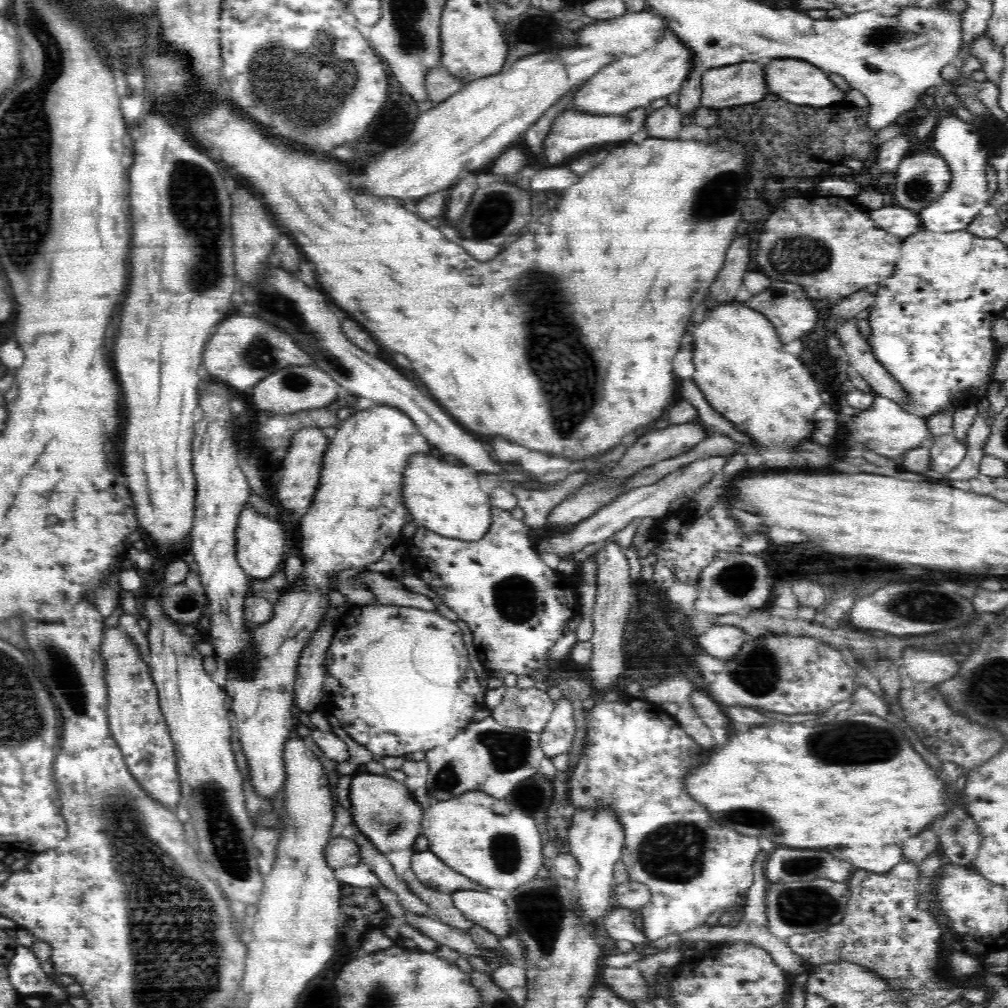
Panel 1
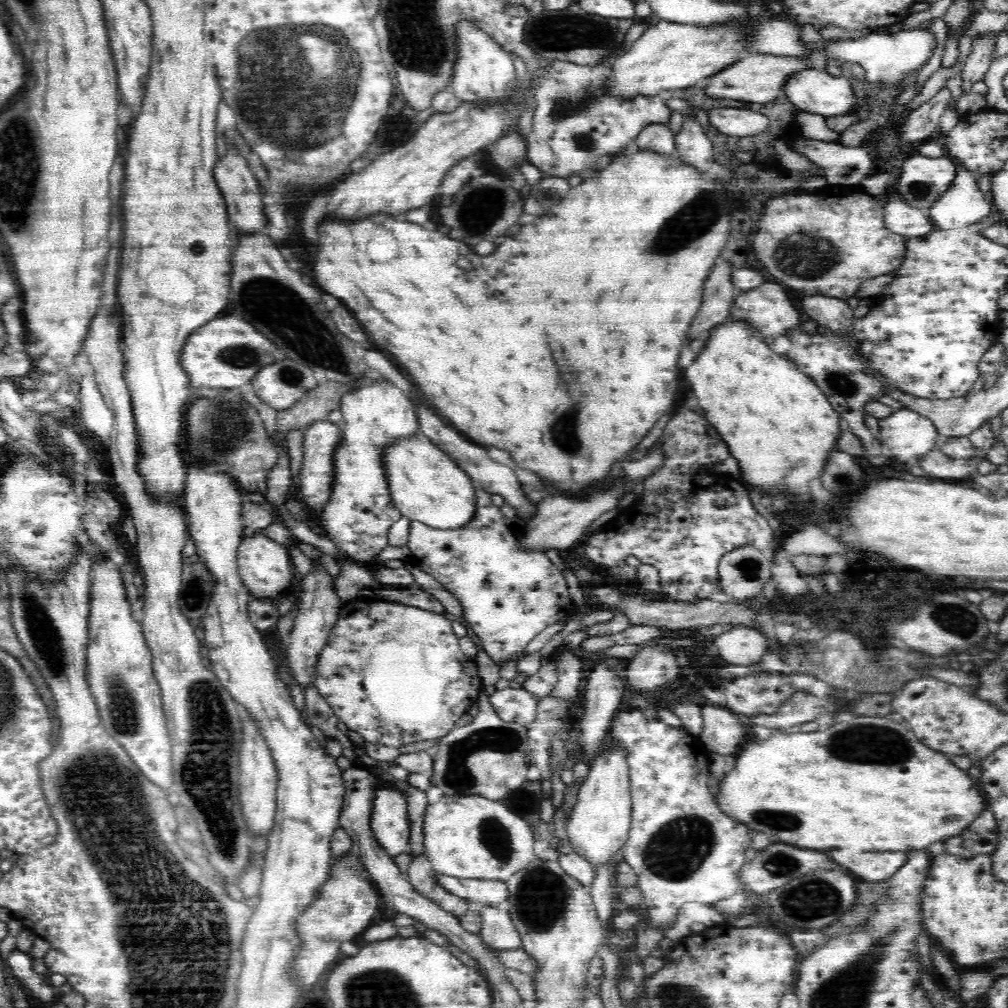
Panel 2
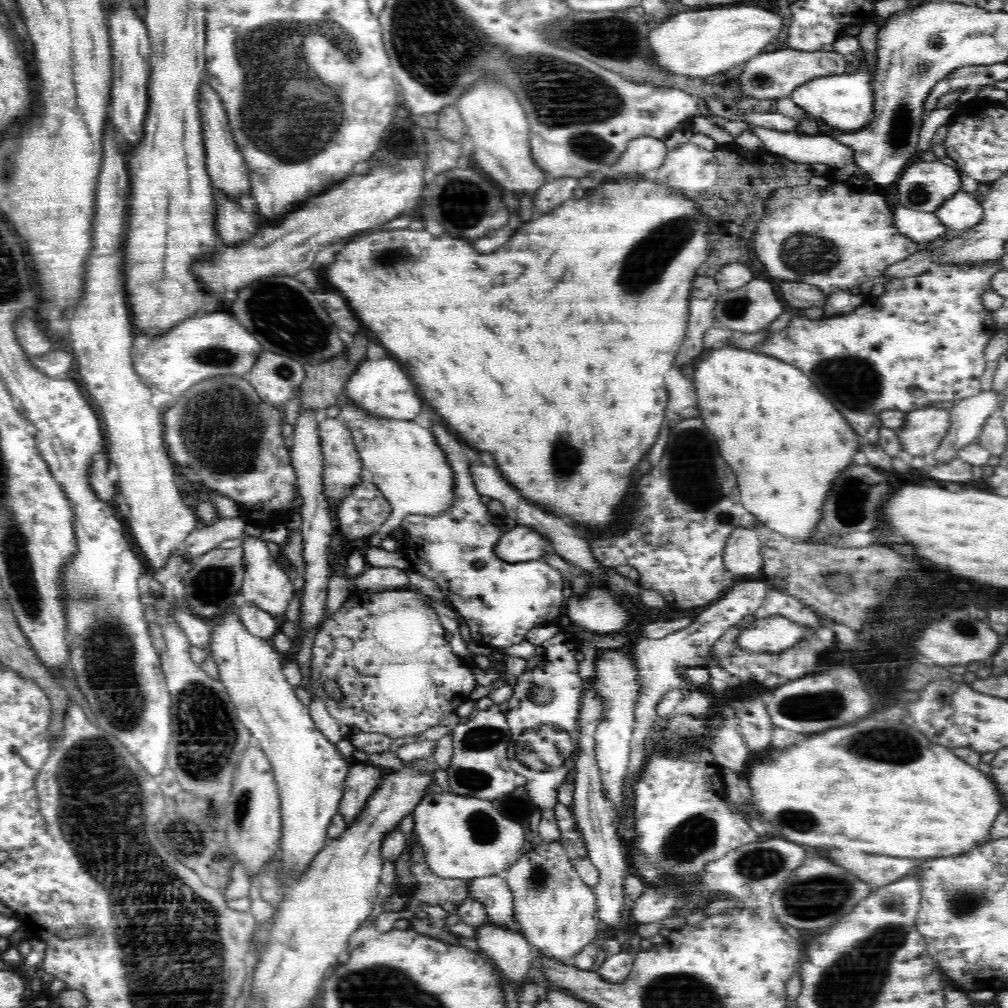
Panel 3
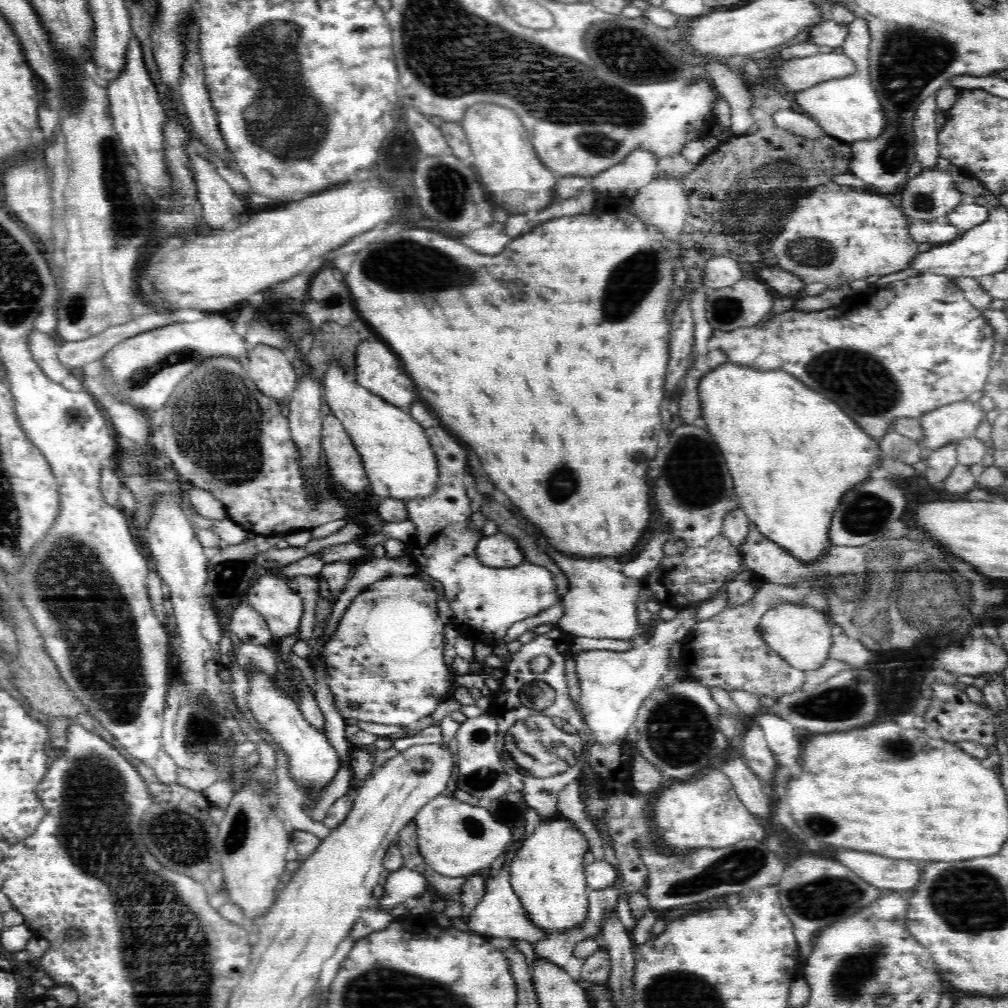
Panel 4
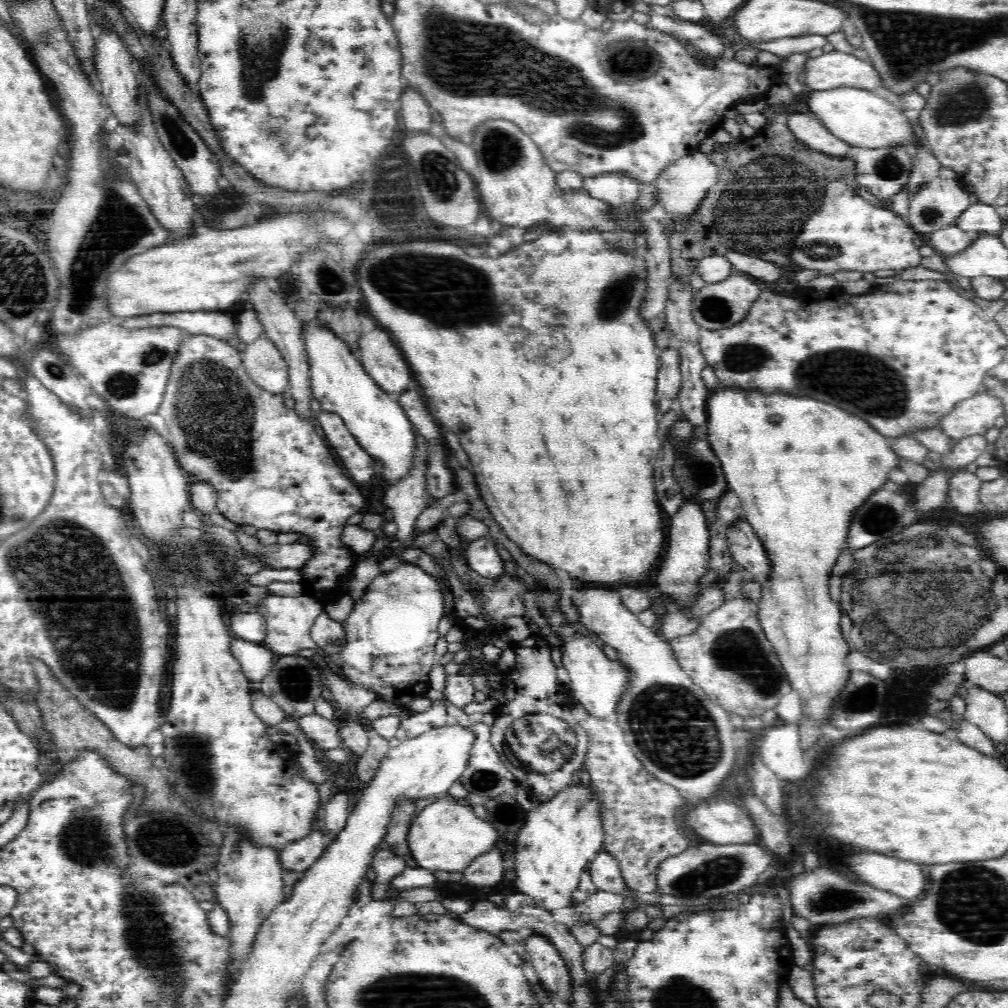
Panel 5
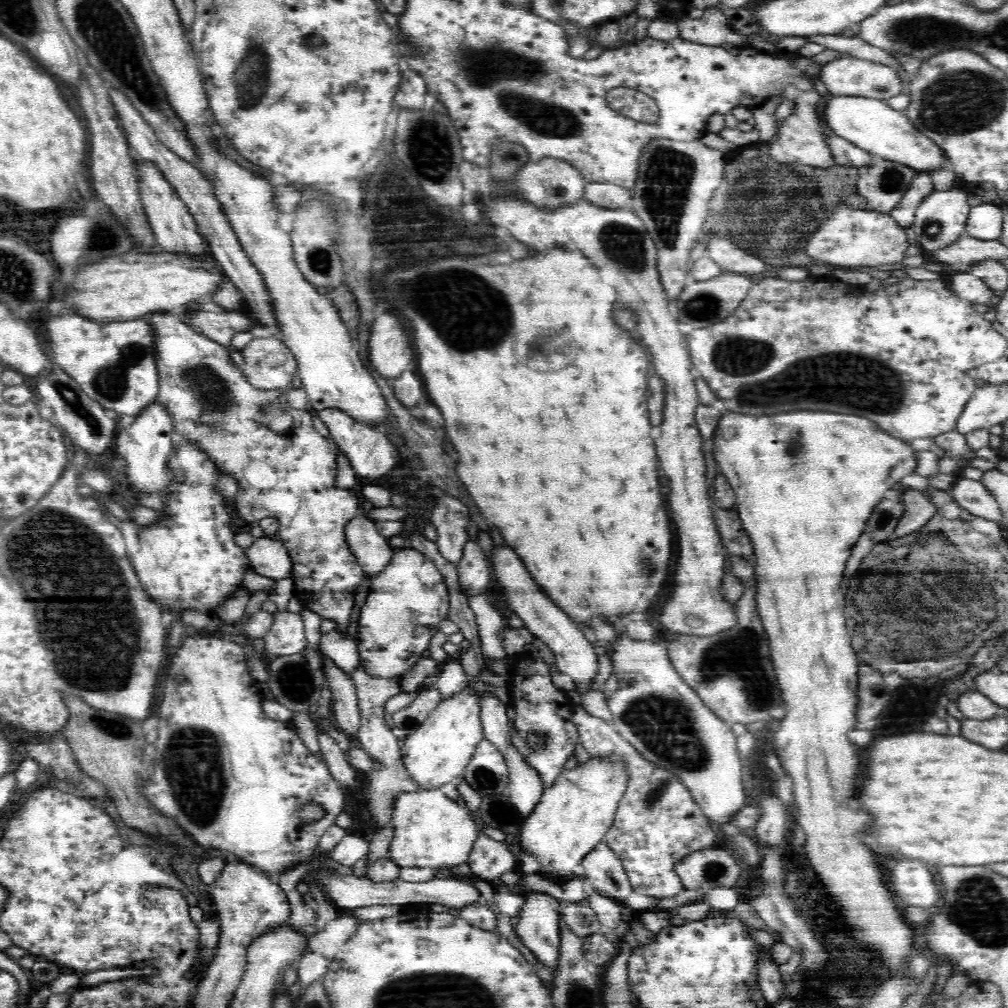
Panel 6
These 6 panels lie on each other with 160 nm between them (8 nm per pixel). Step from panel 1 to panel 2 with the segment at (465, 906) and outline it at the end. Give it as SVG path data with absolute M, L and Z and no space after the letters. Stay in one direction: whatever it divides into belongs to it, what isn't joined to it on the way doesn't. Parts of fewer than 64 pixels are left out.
M481 906L479 913L483 920L480 938L486 946L496 951L521 948L521 938L506 907Z

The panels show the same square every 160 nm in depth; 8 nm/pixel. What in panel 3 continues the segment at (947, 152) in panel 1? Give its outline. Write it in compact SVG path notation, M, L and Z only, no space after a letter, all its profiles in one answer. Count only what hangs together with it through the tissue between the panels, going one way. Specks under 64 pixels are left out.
M961 190L944 202L935 213L939 221L952 230L972 228L984 216L980 199L972 193Z

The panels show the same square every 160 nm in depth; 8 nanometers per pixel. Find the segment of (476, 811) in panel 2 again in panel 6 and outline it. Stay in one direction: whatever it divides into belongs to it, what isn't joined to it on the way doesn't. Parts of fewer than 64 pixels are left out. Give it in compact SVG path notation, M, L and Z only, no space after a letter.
M440 788L433 790L420 790L414 792L400 792L391 804L392 827L395 836L389 844L387 860L402 867L451 867L466 863L468 856L479 836L479 828L473 818L468 815L468 809L458 805L442 793Z

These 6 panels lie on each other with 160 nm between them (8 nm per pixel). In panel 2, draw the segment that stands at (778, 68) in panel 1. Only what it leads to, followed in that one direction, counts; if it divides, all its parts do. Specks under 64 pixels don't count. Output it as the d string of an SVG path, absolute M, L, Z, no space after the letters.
M810 68L790 77L783 92L802 111L838 116L852 112L856 104L854 83L849 74L835 77Z

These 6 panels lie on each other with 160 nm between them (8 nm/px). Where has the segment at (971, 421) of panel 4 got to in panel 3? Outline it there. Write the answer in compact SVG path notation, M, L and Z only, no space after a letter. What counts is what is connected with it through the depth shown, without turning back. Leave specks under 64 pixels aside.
M924 407L908 411L903 427L895 430L903 450L912 456L934 453L952 426L950 410Z

